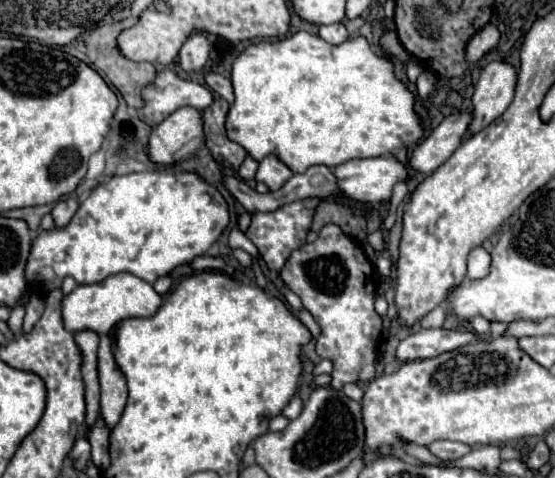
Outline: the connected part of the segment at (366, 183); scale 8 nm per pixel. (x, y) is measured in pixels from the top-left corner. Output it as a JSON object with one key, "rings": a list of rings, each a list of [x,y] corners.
{"rings":[[[393,155],[351,159],[335,167],[339,189],[345,197],[377,207],[393,195],[393,185],[407,181],[407,169]]]}

